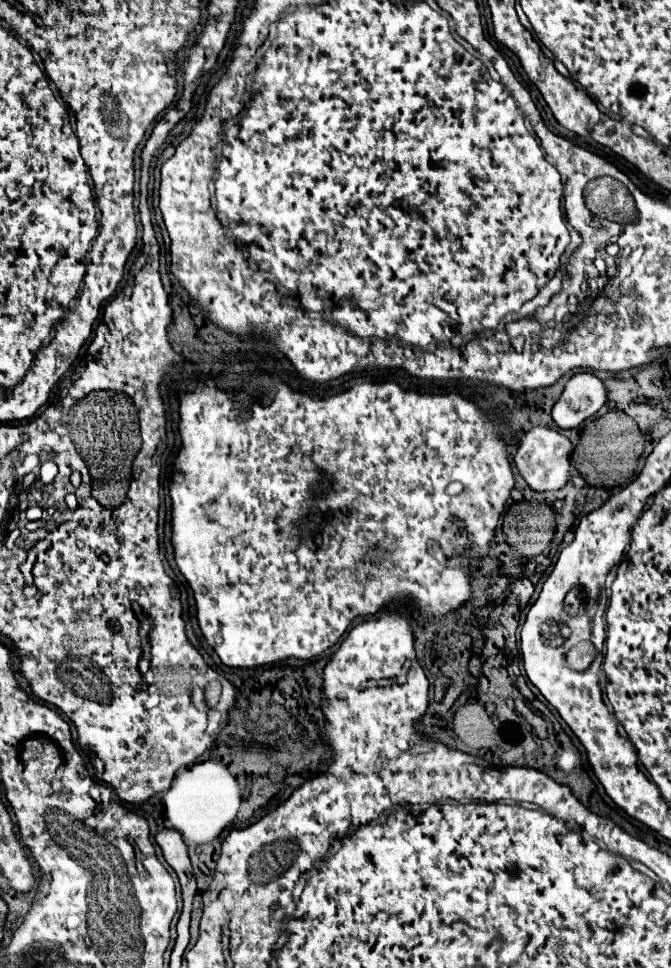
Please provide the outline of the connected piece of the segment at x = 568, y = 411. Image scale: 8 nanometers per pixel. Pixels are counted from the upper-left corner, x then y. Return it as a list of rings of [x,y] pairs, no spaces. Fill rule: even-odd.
[[[593,373],[573,375],[557,403],[553,405],[553,421],[559,429],[573,429],[595,415],[605,403],[605,385]]]

